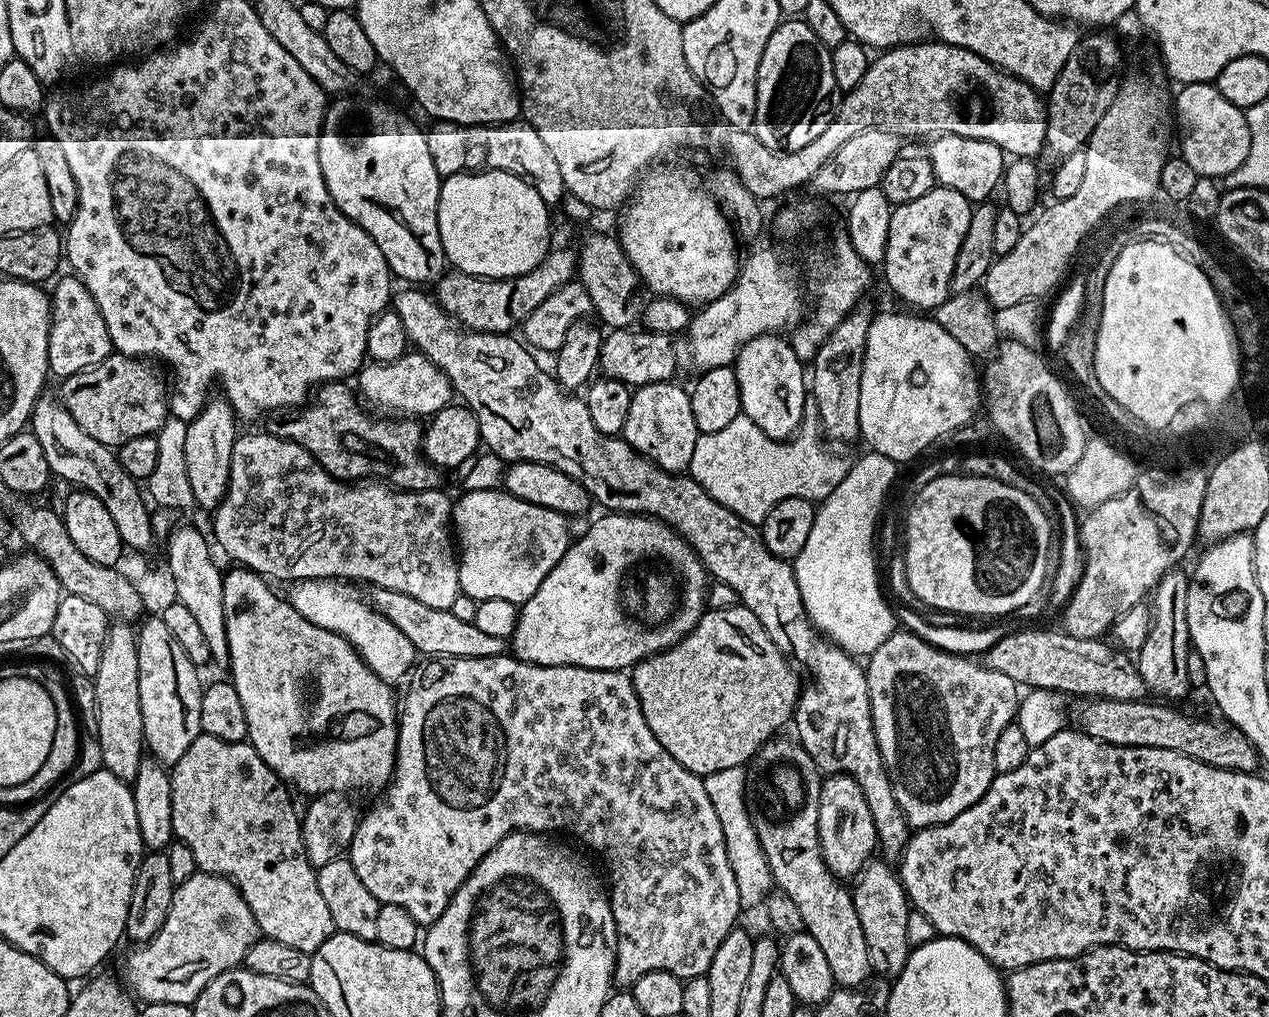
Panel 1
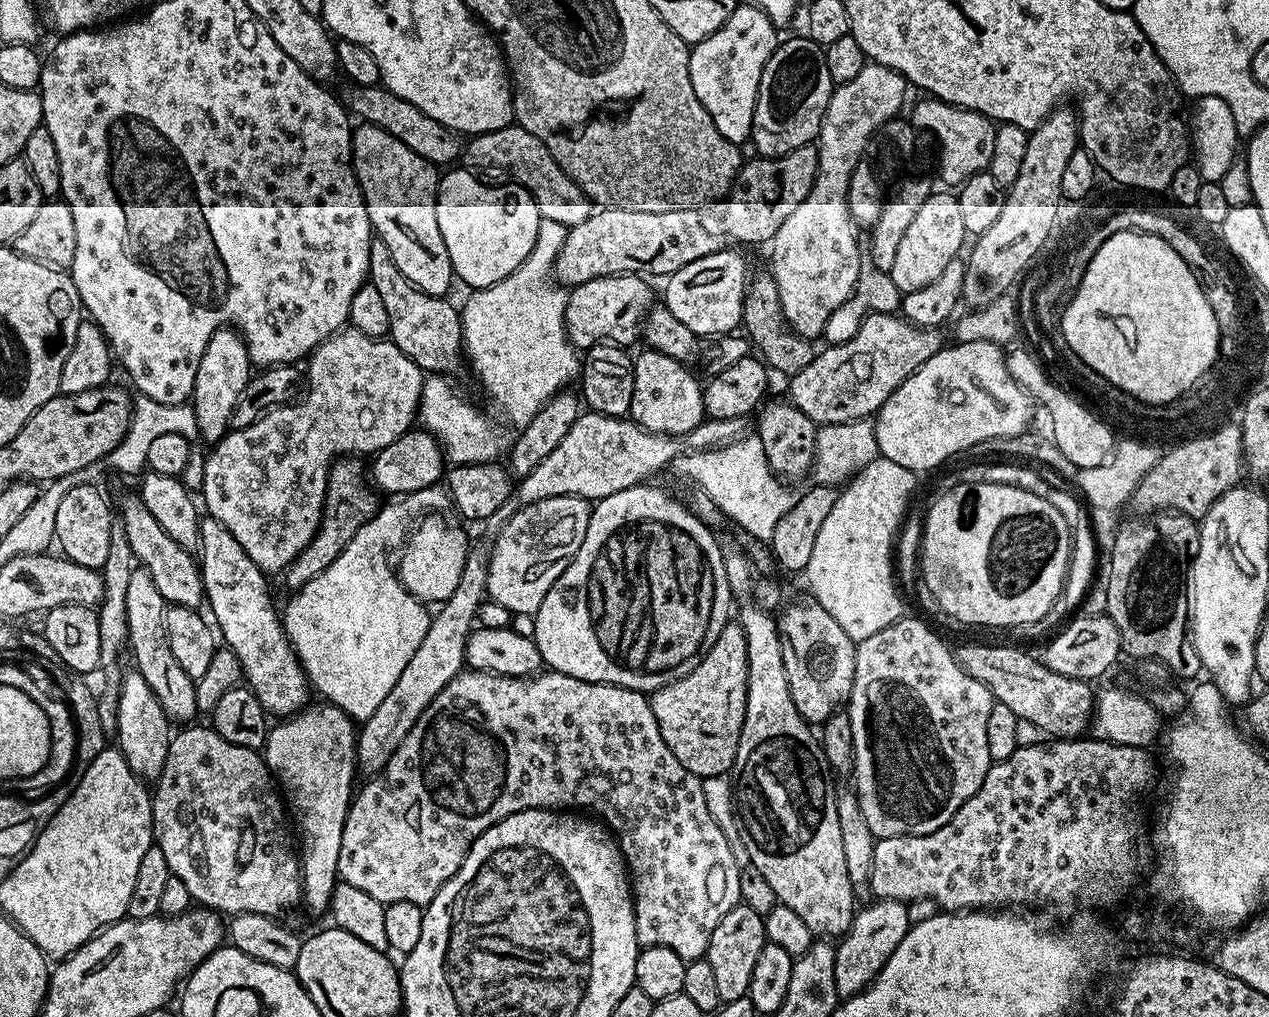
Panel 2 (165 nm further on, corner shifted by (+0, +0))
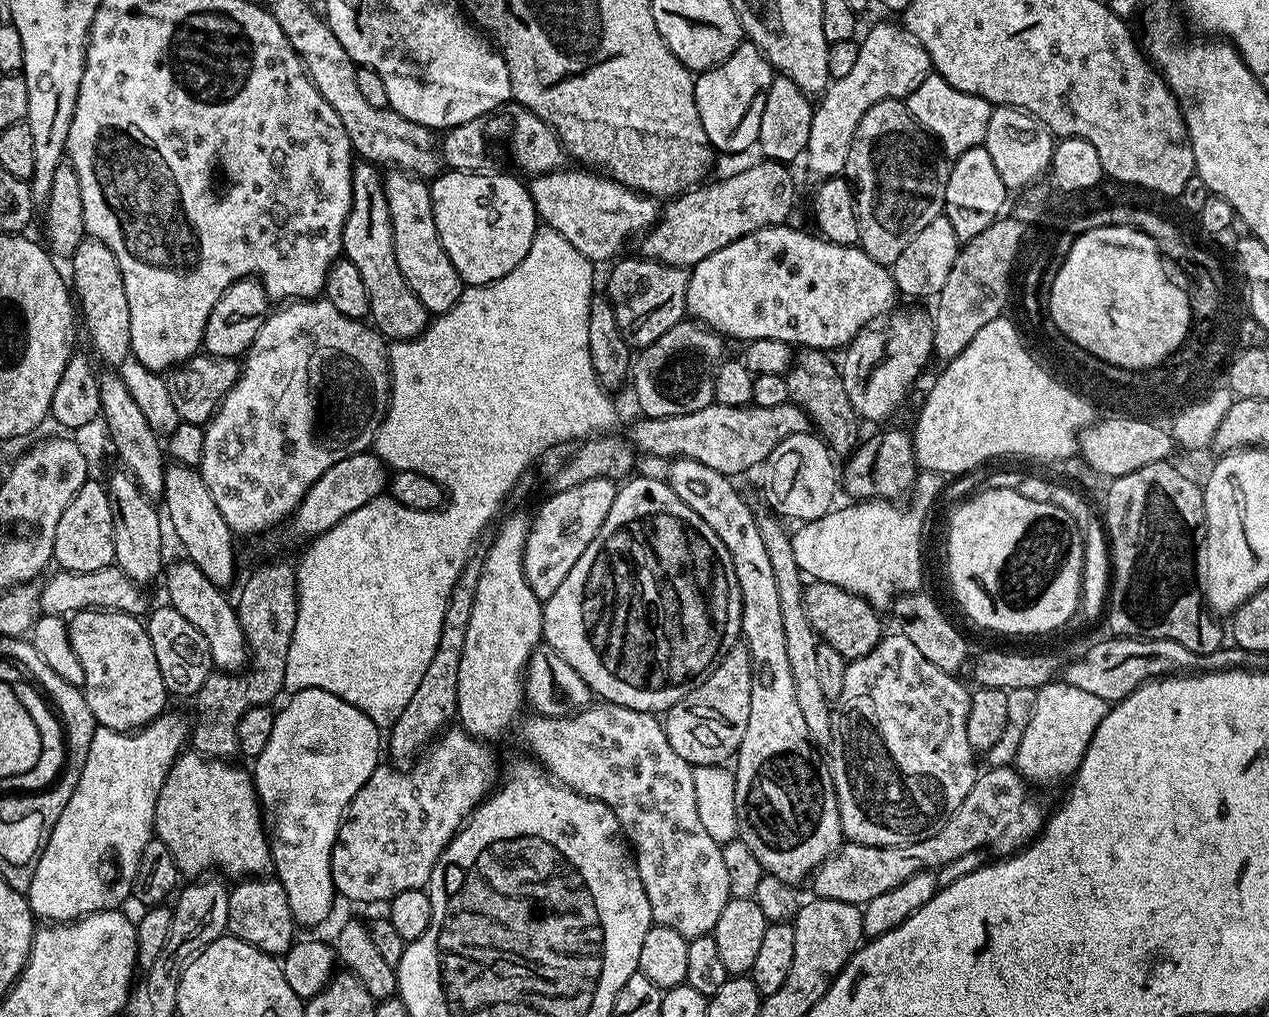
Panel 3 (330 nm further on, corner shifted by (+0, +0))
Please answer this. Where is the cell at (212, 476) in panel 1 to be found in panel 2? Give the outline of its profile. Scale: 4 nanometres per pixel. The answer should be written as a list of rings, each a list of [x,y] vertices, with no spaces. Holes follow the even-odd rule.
[[[220,328],[210,338],[210,342],[206,342],[206,350],[200,352],[198,374],[194,374],[194,386],[190,397],[194,428],[198,436],[200,432],[205,445],[216,445],[229,432],[230,414],[234,414],[238,394],[246,390],[253,372],[254,365],[248,358],[244,338],[235,328]]]

